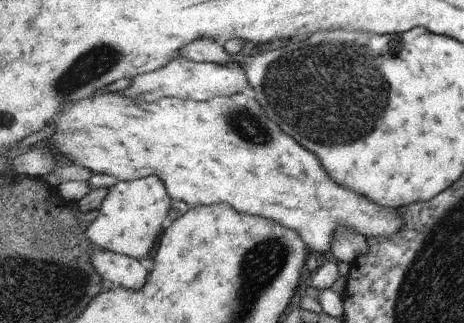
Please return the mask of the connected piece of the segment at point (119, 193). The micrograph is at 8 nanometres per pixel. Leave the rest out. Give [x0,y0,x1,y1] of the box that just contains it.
[87,175,170,259]

